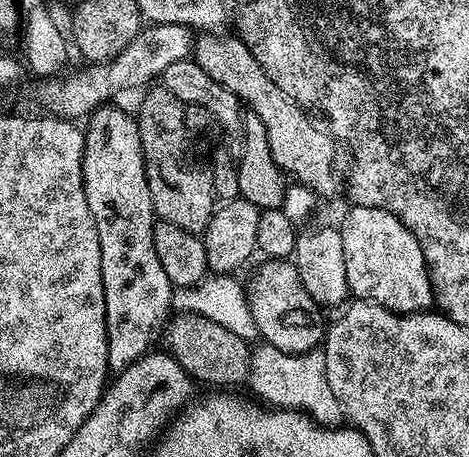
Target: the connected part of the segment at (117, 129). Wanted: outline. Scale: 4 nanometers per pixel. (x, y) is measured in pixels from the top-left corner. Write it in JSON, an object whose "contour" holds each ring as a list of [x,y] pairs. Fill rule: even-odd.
{"contour":[[[106,103],[89,114],[83,125],[83,195],[87,195],[87,211],[95,219],[95,231],[99,231],[99,251],[103,271],[103,299],[105,300],[105,326],[107,327],[107,359],[110,370],[120,371],[134,365],[139,358],[158,344],[163,330],[170,320],[169,308],[173,305],[175,286],[167,279],[159,255],[155,255],[153,226],[155,214],[151,203],[151,191],[147,191],[147,175],[143,163],[143,147],[139,143],[139,127],[130,114]]]}

